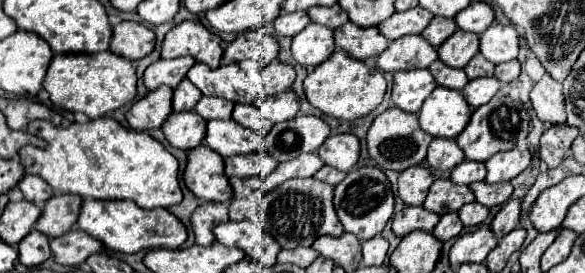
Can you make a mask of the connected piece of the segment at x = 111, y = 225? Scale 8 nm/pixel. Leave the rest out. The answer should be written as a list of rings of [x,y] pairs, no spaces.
[[[83,200],[77,226],[97,238],[105,248],[123,254],[151,248],[181,248],[187,240],[185,226],[167,208],[143,210],[129,200]]]

